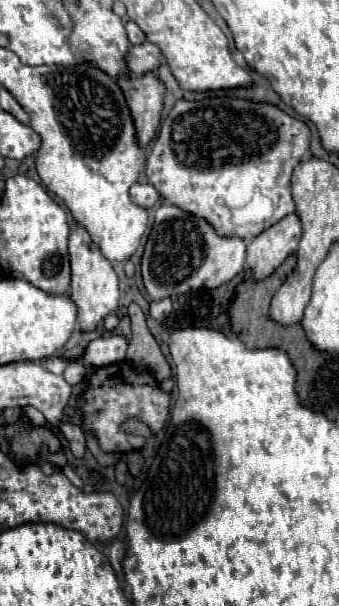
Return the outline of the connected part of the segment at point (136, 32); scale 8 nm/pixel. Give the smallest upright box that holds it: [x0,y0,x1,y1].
[126,21,146,45]

